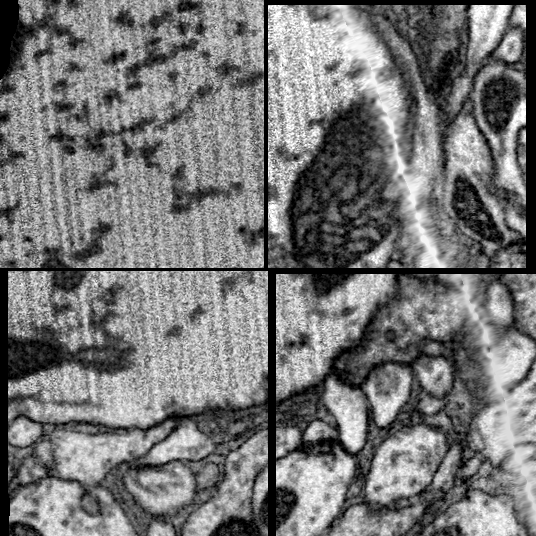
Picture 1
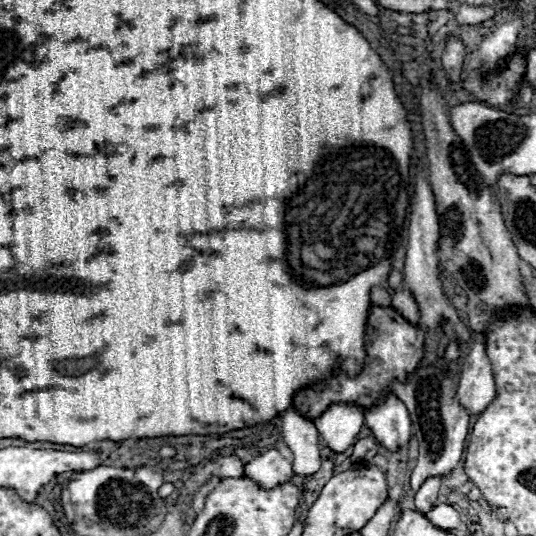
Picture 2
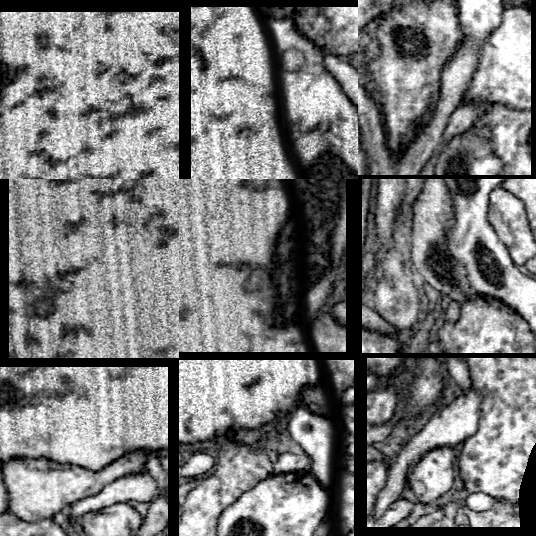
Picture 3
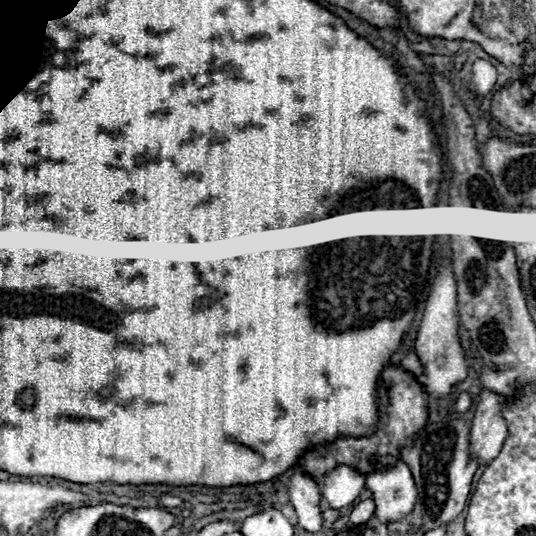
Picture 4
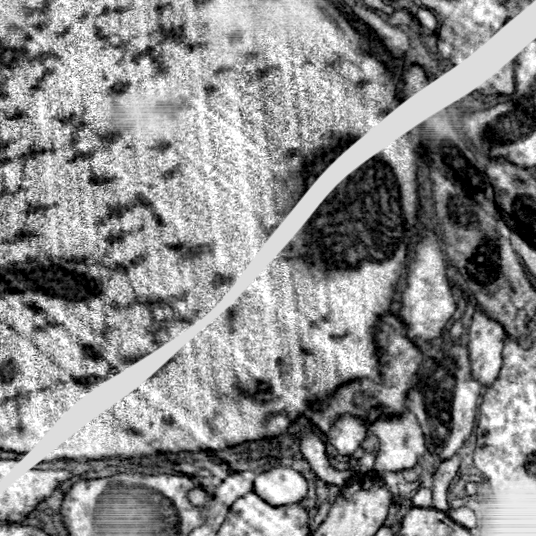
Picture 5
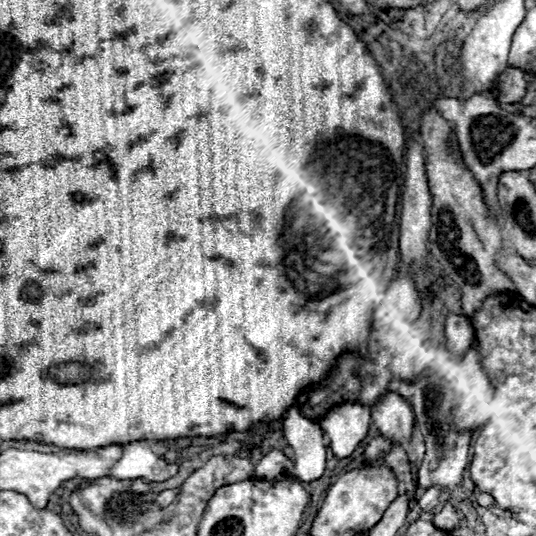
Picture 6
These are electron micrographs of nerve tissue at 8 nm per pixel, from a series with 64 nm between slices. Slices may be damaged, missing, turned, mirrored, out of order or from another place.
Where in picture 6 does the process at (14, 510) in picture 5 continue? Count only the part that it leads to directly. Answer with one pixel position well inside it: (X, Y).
(36, 475)

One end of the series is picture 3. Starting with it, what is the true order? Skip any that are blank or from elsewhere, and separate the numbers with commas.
3, 1, 6, 2, 4, 5

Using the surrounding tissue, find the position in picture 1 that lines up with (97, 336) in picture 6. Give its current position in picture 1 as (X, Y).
(134, 316)

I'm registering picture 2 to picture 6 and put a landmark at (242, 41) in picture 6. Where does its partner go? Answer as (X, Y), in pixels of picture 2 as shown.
(247, 46)

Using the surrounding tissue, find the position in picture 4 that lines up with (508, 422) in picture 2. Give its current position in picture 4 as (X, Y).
(512, 482)

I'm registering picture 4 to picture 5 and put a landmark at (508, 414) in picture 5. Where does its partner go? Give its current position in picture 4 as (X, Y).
(505, 486)

